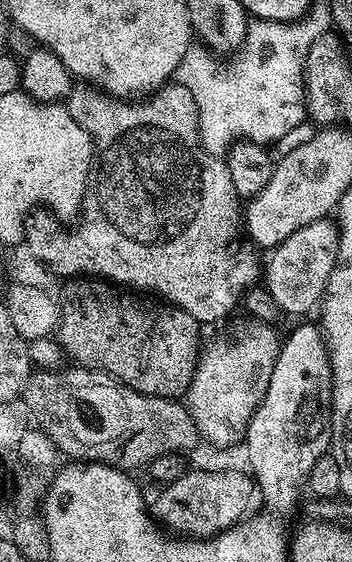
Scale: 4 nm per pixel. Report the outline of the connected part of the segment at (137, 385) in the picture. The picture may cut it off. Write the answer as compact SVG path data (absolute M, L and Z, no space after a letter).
M71 279L64 285L67 286L63 289L57 336L60 347L75 360L72 362L76 366L100 369L133 391L141 391L145 395L179 399L186 394L194 382L195 365L201 352L201 325L193 319L193 315L162 300L128 291L106 279Z

